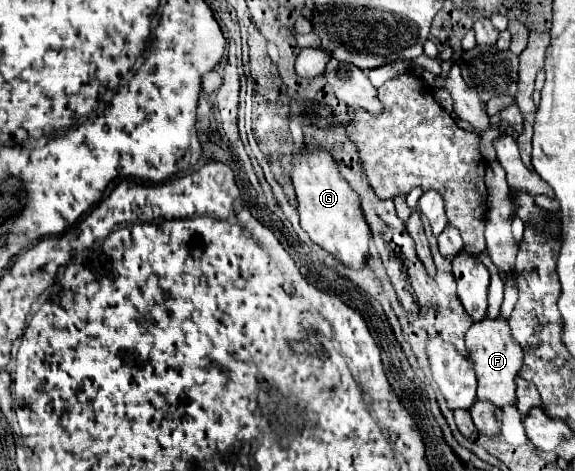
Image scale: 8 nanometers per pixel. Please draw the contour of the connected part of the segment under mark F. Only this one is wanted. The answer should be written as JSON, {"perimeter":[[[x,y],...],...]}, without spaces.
{"perimeter":[[[499,316],[495,320],[483,318],[483,320],[475,322],[469,328],[465,342],[467,342],[467,348],[471,350],[471,360],[475,364],[475,372],[477,372],[477,380],[479,380],[477,396],[481,400],[493,402],[499,408],[513,404],[515,402],[515,378],[517,378],[519,366],[523,362],[523,350],[511,338],[511,328],[509,328],[507,320],[503,316]]]}

